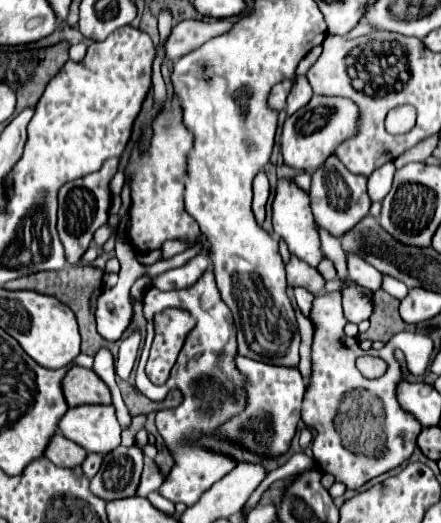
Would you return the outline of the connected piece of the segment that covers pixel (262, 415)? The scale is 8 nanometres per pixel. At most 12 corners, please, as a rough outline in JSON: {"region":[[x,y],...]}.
{"region":[[238,356],[248,408],[216,434],[280,456],[300,420],[298,368]]}

